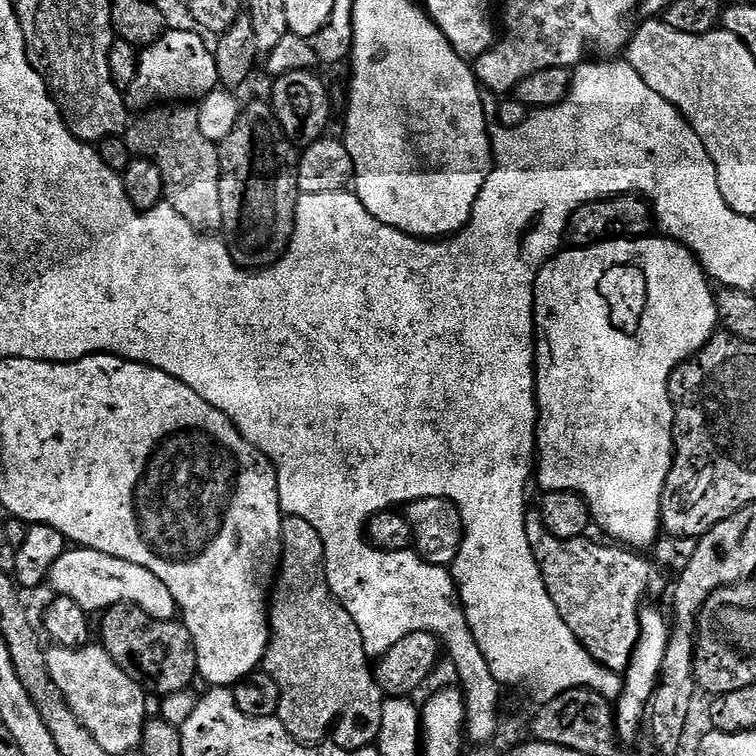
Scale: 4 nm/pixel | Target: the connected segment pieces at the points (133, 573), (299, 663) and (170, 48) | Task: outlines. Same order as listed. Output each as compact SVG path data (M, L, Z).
M72 546L65 550L58 558L58 562L54 562L50 573L51 584L53 588L51 591L55 595L74 598L74 602L78 602L78 606L82 606L84 611L89 614L103 613L105 610L113 608L115 604L133 604L146 610L146 614L150 614L150 618L155 620L176 620L178 616L174 594L170 594L170 590L166 590L166 582L162 582L162 578L154 578L154 574L150 574L150 570L146 570L134 562L114 558L110 554L99 552L93 548Z
M285 516L282 522L282 550L284 553L280 556L280 570L276 573L276 583L270 593L270 611L268 614L270 631L268 633L268 648L264 652L262 661L263 671L268 672L270 678L274 678L274 682L278 682L278 690L280 691L278 718L284 723L288 733L302 744L319 746L329 740L338 748L350 748L353 750L375 745L379 738L379 726L382 724L382 710L386 697L376 684L374 668L370 663L369 656L366 654L366 646L362 642L362 633L358 631L358 622L354 622L354 618L350 618L346 606L342 606L342 602L330 590L330 582L326 578L322 538L318 534L318 530L314 530L314 526L310 526L310 522L306 522L306 518Z
M165 31L164 36L140 52L138 78L124 92L124 105L129 113L140 114L173 102L199 102L219 85L218 66L209 41L199 31Z

